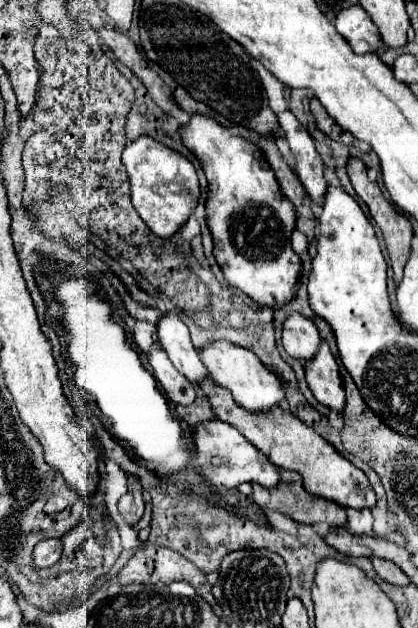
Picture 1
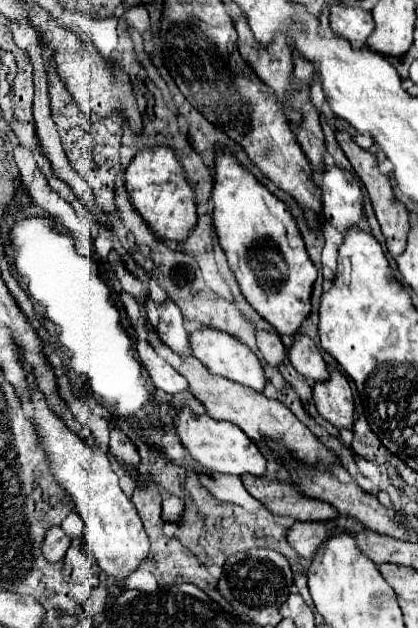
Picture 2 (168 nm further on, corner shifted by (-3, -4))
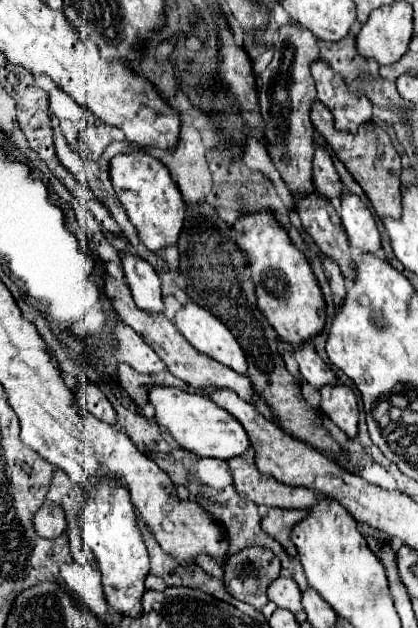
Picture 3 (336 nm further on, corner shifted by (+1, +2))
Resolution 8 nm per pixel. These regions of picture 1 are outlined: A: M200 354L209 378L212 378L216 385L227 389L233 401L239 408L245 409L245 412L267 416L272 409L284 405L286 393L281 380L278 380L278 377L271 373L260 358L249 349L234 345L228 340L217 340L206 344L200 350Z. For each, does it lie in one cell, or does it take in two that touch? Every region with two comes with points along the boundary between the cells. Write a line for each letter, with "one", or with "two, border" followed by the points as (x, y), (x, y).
A: one

